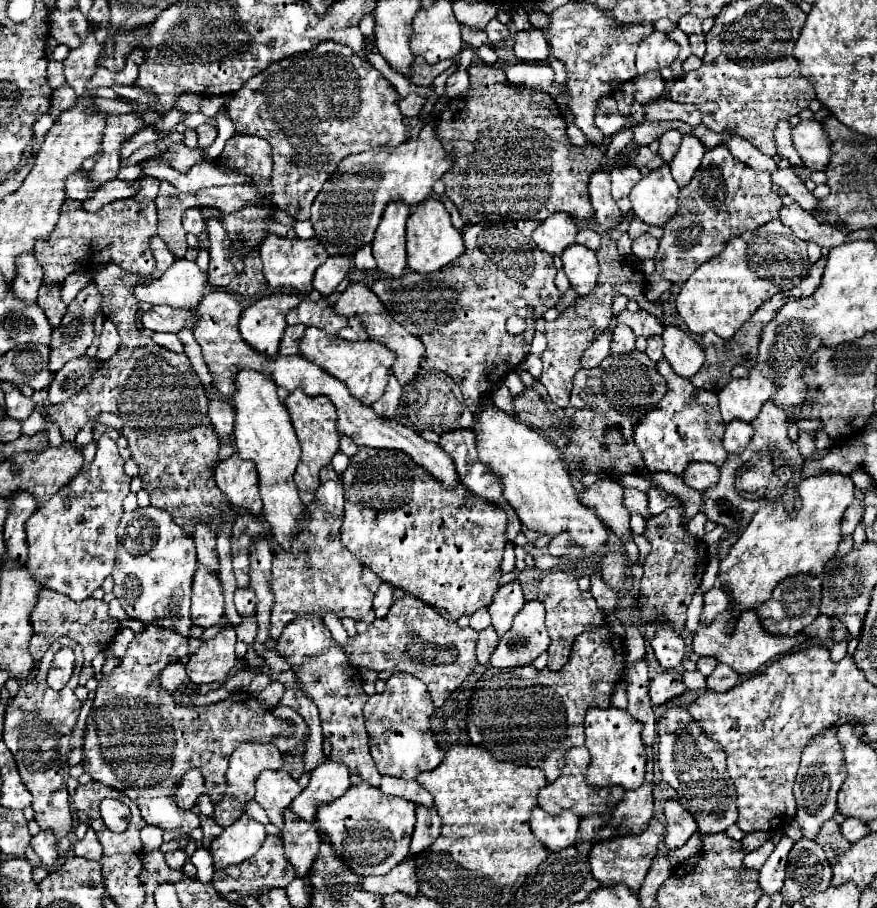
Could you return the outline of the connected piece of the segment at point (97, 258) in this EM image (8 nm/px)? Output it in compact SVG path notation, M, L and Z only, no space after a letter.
M144 183L144 189L140 195L130 197L130 199L120 199L120 201L112 201L108 205L104 205L98 213L88 213L80 207L82 203L78 201L66 201L56 229L46 237L40 239L36 245L36 259L40 261L42 269L44 269L44 281L46 283L62 283L66 275L80 271L80 269L96 269L98 265L110 263L114 261L116 265L120 265L122 269L130 271L130 273L140 273L140 275L150 275L154 269L154 257L150 251L150 237L156 235L156 225L158 225L158 213L156 213L156 205L154 205L154 193L150 193L150 183Z

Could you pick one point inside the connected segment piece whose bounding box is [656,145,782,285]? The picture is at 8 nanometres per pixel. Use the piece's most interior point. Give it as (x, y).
(742, 199)

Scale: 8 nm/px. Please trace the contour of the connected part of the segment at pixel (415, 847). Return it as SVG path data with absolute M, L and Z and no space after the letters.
M422 805L416 807L416 829L412 835L412 843L410 843L410 855L416 857L420 853L424 853L424 849L428 849L436 837L440 835L440 817L436 813L436 809L424 809Z

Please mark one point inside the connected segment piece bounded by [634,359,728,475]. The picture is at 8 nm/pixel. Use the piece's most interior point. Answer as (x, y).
(686, 427)

